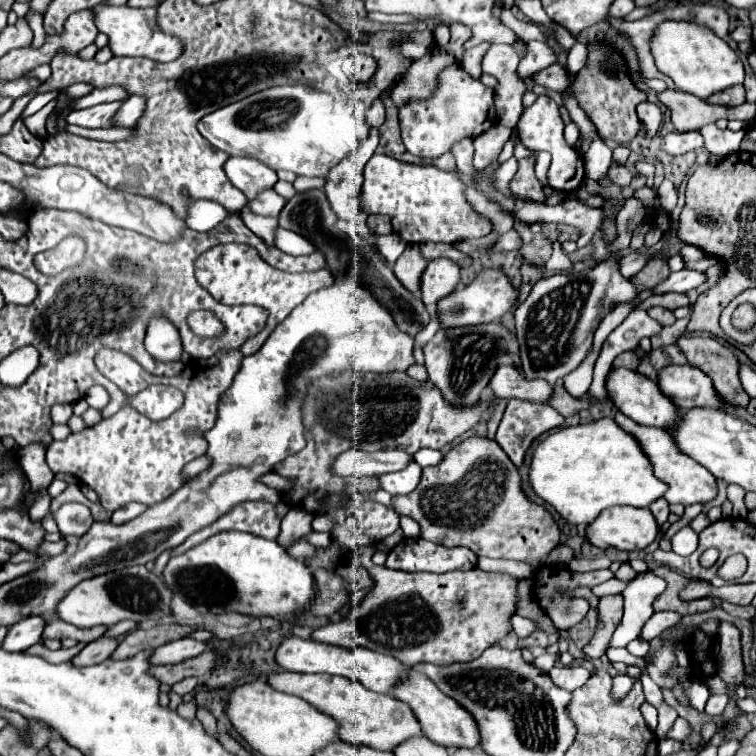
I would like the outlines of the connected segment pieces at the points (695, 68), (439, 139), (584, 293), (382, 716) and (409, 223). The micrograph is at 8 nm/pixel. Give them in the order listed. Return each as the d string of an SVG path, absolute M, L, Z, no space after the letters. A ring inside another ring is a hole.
M665 20L653 30L649 46L655 66L669 76L679 90L695 94L697 98L707 98L709 94L721 92L733 84L743 84L745 72L736 51L705 24Z
M451 64L437 74L437 88L433 96L423 100L409 100L399 106L399 126L405 148L419 158L439 158L451 152L453 144L469 138L475 140L497 124L493 90L469 76L461 66Z
M613 256L585 272L557 274L539 280L527 300L523 300L515 310L521 370L525 376L545 378L555 384L563 374L575 370L591 350L599 322L615 304L631 300L633 294L637 294L635 286L619 274Z
M273 672L267 676L267 684L285 694L303 698L311 706L315 706L319 712L325 712L327 716L331 716L339 724L337 736L345 742L365 744L377 750L391 750L411 736L421 736L421 726L417 724L417 718L413 716L411 708L405 702L395 700L389 694L369 692L367 688L351 680L345 680L339 676L325 676L325 674Z
M373 154L371 160L365 166L365 182L363 182L363 200L365 210L369 214L385 214L391 218L393 232L403 238L407 244L421 244L421 242L461 242L469 238L483 238L491 232L491 222L487 218L481 218L473 212L473 208L467 204L465 196L465 182L457 178L455 174L447 174L443 170L437 170L433 166L425 164L405 164L395 158Z

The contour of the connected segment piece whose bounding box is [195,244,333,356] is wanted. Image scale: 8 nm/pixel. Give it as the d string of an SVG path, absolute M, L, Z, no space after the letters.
M221 244L221 246L209 248L195 262L195 278L215 300L223 304L255 304L255 306L263 306L269 310L265 328L259 334L251 336L239 348L245 356L255 354L263 346L267 336L273 332L273 328L279 322L283 322L289 316L289 312L301 304L301 300L305 300L311 292L325 288L333 282L331 272L325 268L317 272L297 272L297 274L277 270L269 266L259 256L259 252L249 244Z

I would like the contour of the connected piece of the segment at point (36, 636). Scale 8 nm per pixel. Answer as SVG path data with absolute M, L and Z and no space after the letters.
M57 614L51 616L29 616L25 620L19 620L13 624L3 640L3 650L7 652L25 652L29 646L37 644L41 640L41 634L49 620L59 620Z

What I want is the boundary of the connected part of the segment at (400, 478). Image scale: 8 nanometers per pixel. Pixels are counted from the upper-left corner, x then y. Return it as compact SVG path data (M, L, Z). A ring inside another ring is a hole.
M415 462L415 464L411 464L409 468L405 468L401 472L379 476L379 480L381 480L383 490L387 490L395 496L403 496L403 494L409 494L417 488L417 484L421 480L421 466Z

